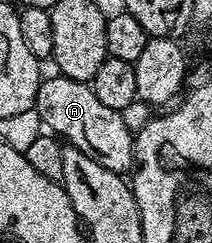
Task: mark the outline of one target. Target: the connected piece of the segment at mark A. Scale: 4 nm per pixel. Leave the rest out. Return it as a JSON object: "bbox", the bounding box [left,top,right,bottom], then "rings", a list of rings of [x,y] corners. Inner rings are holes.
{"bbox":[36,75,135,174],"rings":[[[53,75],[38,86],[36,108],[43,126],[46,125],[51,134],[57,135],[63,142],[72,144],[88,159],[96,159],[100,167],[108,167],[108,171],[125,174],[134,164],[135,134],[126,125],[121,112],[112,107],[104,107],[100,99],[96,99],[93,88],[85,81],[68,79],[61,75]]]}

